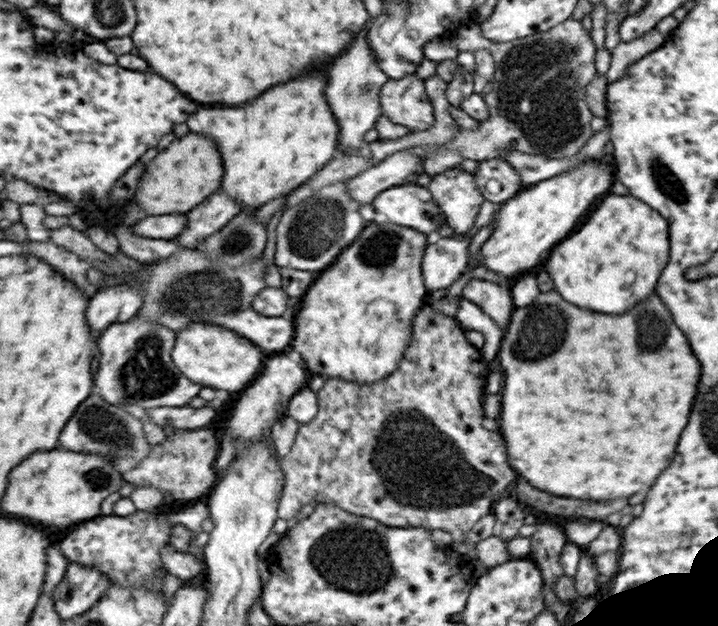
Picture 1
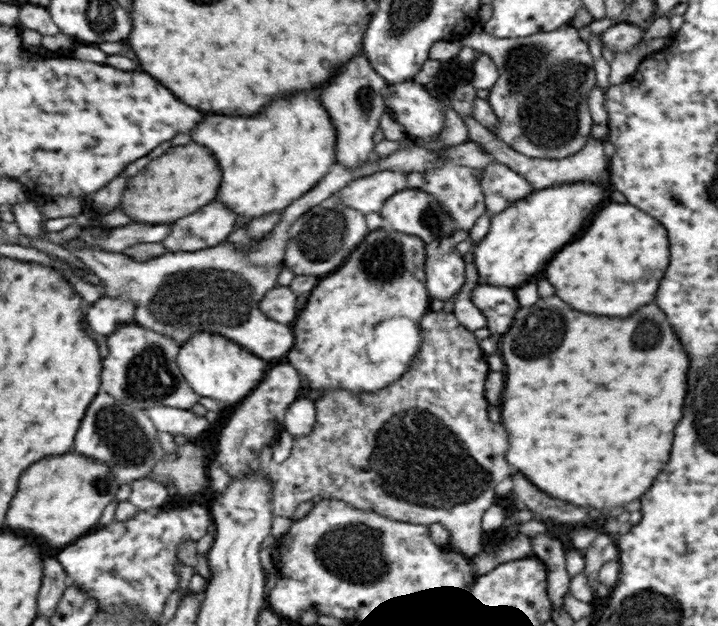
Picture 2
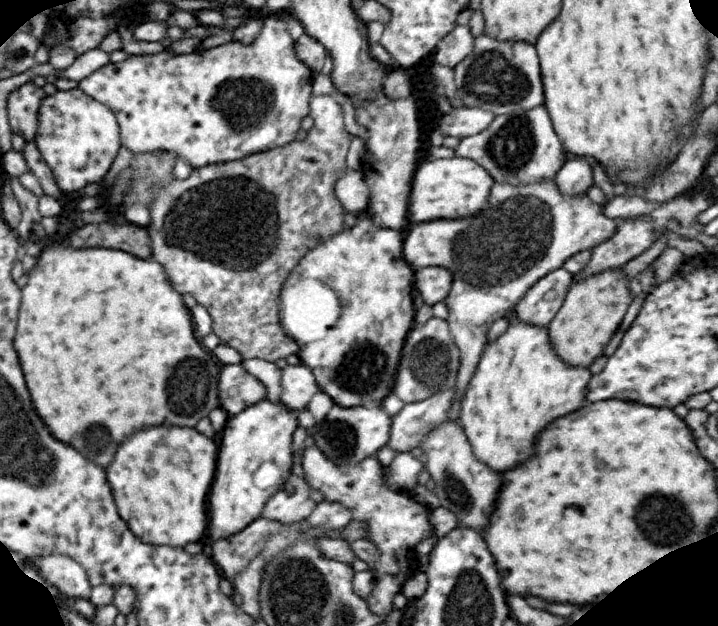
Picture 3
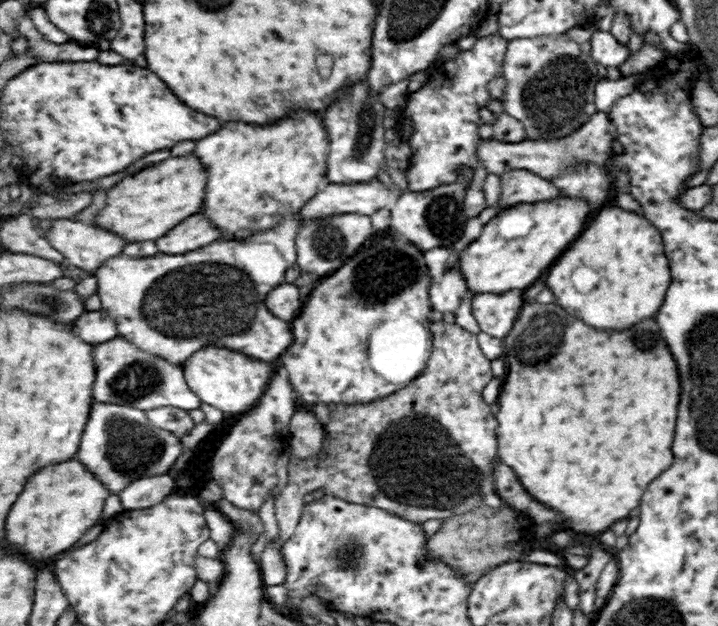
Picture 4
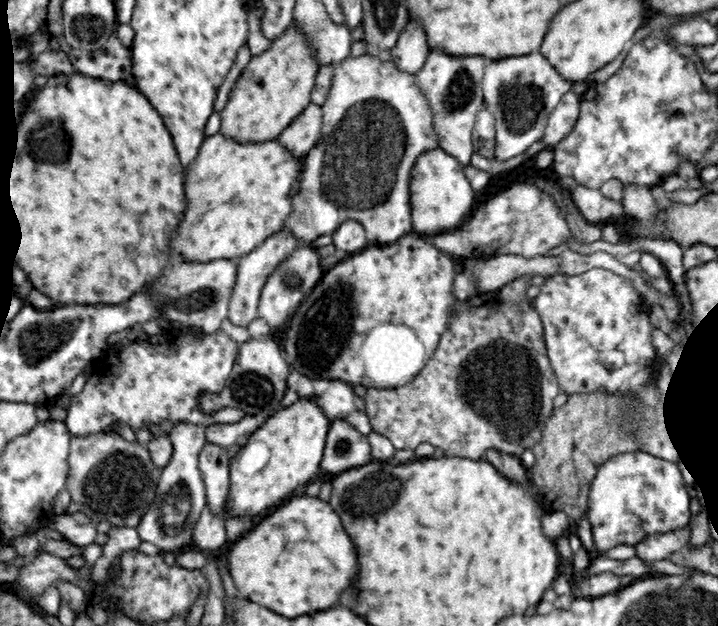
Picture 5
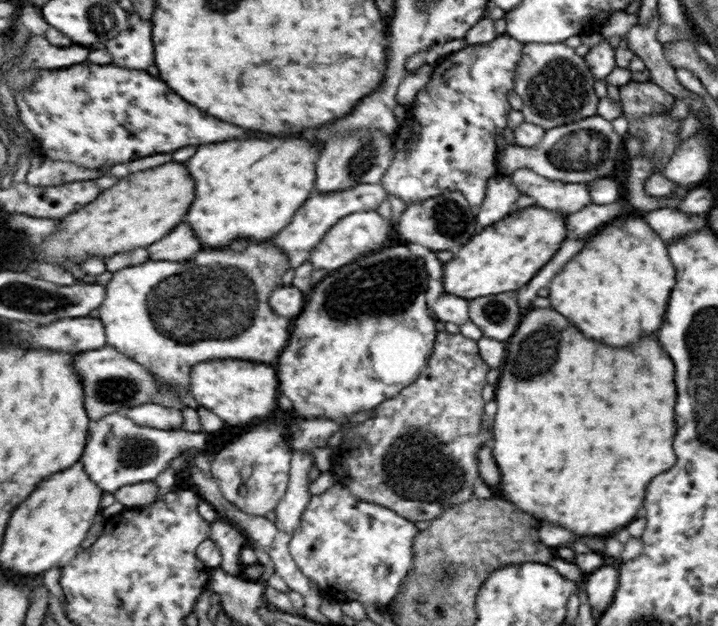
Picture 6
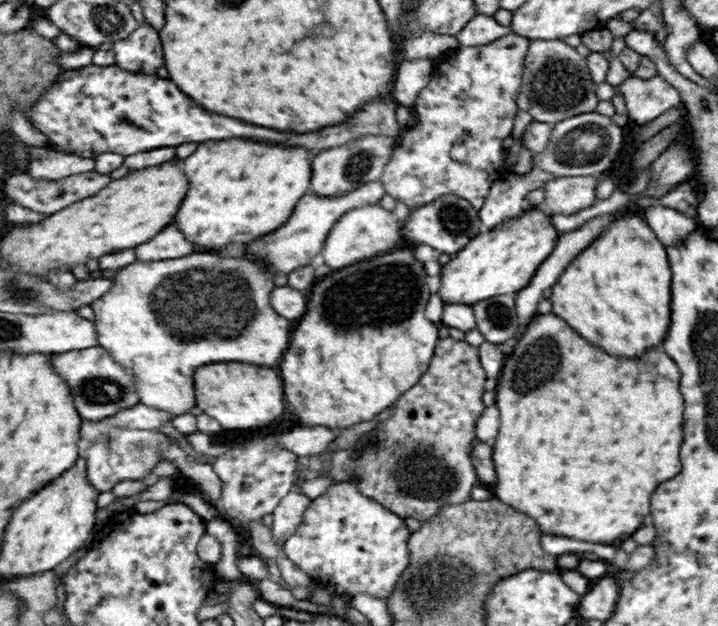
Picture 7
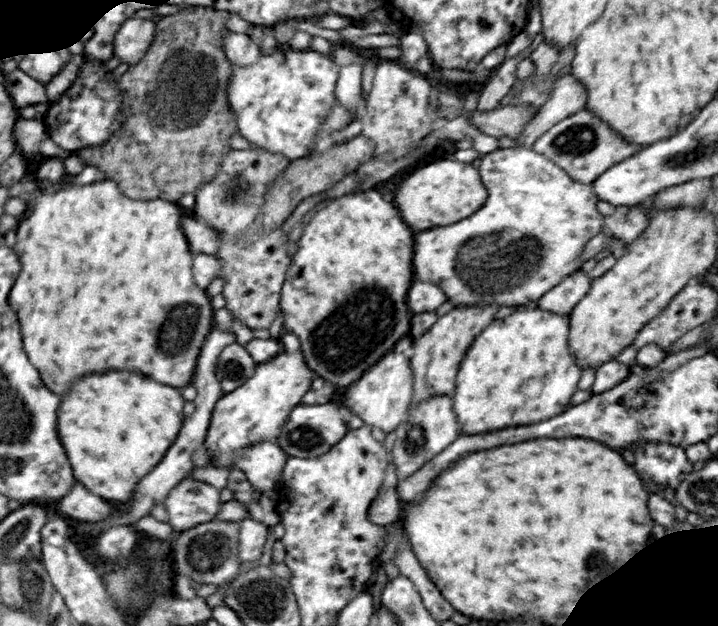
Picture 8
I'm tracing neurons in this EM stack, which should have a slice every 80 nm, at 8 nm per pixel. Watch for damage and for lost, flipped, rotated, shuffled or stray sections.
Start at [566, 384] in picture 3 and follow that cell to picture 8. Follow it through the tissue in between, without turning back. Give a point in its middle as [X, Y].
[520, 370]

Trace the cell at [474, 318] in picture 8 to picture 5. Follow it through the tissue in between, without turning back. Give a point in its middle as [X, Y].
[252, 273]

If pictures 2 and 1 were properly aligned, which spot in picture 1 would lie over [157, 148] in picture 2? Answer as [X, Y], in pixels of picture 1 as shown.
[160, 144]

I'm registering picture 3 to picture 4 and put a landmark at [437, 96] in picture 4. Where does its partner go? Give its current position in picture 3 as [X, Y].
[401, 543]

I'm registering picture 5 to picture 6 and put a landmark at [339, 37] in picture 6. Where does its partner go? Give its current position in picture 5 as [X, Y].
[86, 267]

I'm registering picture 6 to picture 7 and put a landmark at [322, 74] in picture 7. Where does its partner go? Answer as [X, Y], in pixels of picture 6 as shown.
[320, 79]

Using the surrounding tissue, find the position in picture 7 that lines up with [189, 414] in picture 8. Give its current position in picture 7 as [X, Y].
[550, 286]

